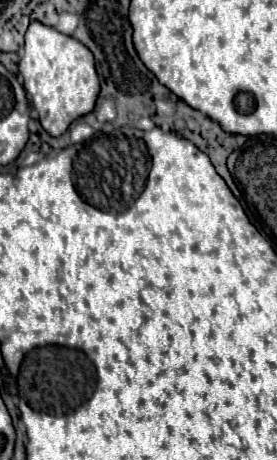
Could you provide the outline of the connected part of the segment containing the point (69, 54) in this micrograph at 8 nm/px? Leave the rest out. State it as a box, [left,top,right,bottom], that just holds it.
[18,21,100,137]

